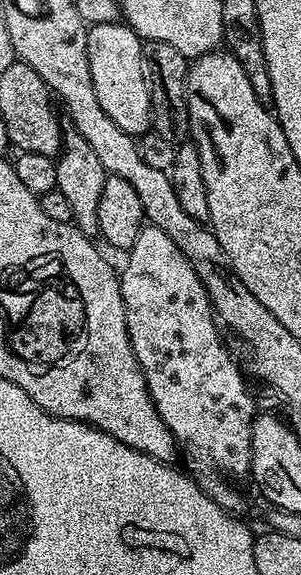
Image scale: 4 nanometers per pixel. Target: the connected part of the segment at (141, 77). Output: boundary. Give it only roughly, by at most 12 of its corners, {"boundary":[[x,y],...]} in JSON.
{"boundary":[[86,31],[96,100],[131,136],[152,126],[138,33]]}

